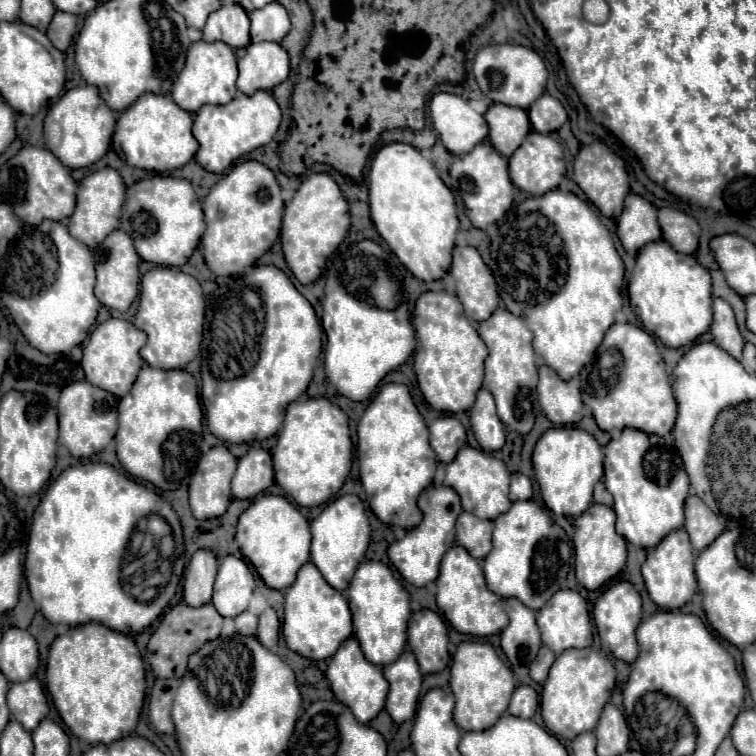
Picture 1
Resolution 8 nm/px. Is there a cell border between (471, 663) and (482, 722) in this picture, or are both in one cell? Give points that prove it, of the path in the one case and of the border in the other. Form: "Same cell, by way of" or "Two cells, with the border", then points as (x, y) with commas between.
Same cell, by way of (480, 703)

